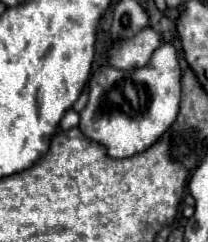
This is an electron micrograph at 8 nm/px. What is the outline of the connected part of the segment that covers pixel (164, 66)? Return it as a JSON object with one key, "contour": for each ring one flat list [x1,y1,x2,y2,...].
{"contour":[[171,42,161,44,147,66,125,72,111,66,99,68,89,82,89,102,79,112,79,130,107,148,111,158,145,152,175,122,181,102,181,66]]}

